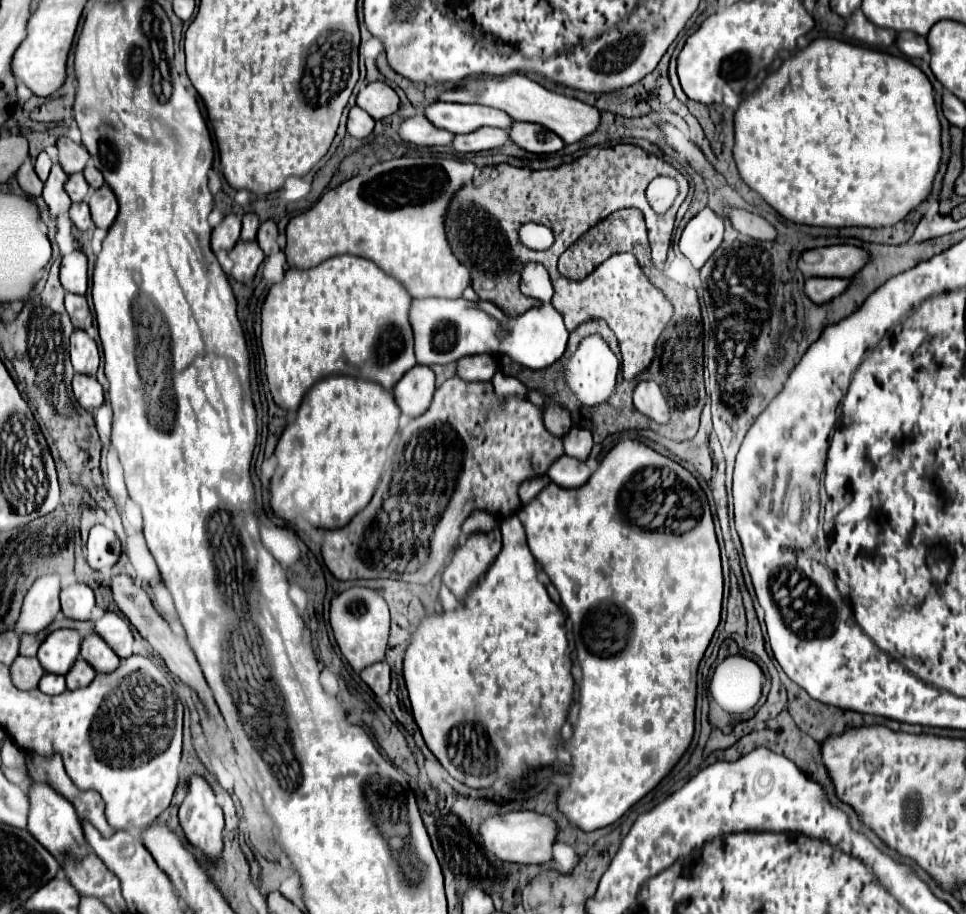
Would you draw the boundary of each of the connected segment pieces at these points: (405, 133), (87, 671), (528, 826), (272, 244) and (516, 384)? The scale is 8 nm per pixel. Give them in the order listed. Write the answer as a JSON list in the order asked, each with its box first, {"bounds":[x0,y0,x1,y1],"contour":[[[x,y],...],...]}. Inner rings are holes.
[{"bounds":[399,113,455,145],"contour":[[[417,113],[415,117],[401,123],[399,135],[403,141],[409,141],[413,145],[449,145],[455,137],[455,133],[435,127],[421,113]]]},{"bounds":[65,657,95,691],"contour":[[[79,657],[75,661],[75,665],[69,669],[69,673],[65,675],[67,689],[73,691],[73,689],[79,689],[79,687],[85,687],[85,685],[89,685],[93,681],[93,677],[95,677],[95,669],[87,661],[83,661]]]},{"bounds":[481,811,557,863],"contour":[[[511,811],[505,815],[489,817],[481,825],[483,843],[491,853],[503,861],[513,863],[549,863],[553,859],[551,847],[557,837],[557,823],[549,815],[539,815],[533,811]]]},{"bounds":[257,219,279,255],"contour":[[[267,219],[259,225],[259,231],[257,231],[257,243],[259,247],[263,249],[265,255],[273,255],[279,251],[279,245],[277,245],[277,223],[273,219]]]},{"bounds":[491,371,527,397],"contour":[[[501,371],[495,373],[495,377],[491,379],[495,391],[499,393],[499,397],[507,397],[507,395],[513,395],[513,393],[519,393],[519,395],[527,395],[527,387],[515,379],[515,377],[509,377],[509,375],[503,375]]]}]

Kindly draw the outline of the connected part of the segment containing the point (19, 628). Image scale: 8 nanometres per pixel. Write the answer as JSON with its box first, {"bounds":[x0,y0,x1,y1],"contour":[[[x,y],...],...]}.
{"bounds":[15,575,59,635],"contour":[[[57,575],[39,577],[39,581],[35,581],[35,585],[27,591],[15,631],[35,635],[47,629],[59,613],[59,589]]]}

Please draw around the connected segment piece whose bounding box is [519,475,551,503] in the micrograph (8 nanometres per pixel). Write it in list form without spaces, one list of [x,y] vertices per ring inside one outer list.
[[[545,475],[545,477],[537,477],[537,479],[529,479],[529,481],[525,481],[523,485],[521,485],[521,489],[519,489],[519,497],[521,497],[521,501],[525,501],[525,503],[529,503],[541,489],[545,489],[547,485],[551,483],[551,479]]]

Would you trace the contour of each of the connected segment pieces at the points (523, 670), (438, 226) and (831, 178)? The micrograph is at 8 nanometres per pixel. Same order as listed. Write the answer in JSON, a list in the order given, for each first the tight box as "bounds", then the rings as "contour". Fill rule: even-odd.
[{"bounds":[403,515,575,789],"contour":[[[511,515],[507,521],[501,521],[499,529],[503,533],[503,549],[501,549],[499,557],[495,559],[495,563],[489,567],[487,575],[483,575],[479,585],[475,585],[475,589],[471,589],[471,593],[467,595],[467,599],[463,601],[463,605],[457,611],[433,613],[421,621],[421,625],[417,627],[417,631],[411,637],[411,643],[405,651],[405,663],[403,663],[403,675],[405,675],[405,683],[407,683],[411,707],[413,707],[413,717],[421,729],[421,735],[423,735],[429,751],[439,759],[439,763],[449,771],[451,777],[455,777],[457,781],[461,781],[469,787],[475,787],[475,789],[491,787],[493,781],[499,777],[505,777],[509,781],[519,781],[527,773],[537,771],[541,767],[549,767],[555,763],[557,745],[561,743],[561,727],[567,721],[569,705],[573,701],[573,685],[575,685],[573,675],[571,675],[573,663],[569,659],[565,615],[551,601],[551,597],[547,595],[547,589],[537,581],[537,565],[535,565],[535,557],[531,555],[531,551],[527,547],[525,529],[523,529],[517,515]]]},{"bounds":[285,157,475,297],"contour":[[[401,157],[401,159],[391,159],[391,161],[385,161],[385,163],[377,163],[365,175],[357,175],[357,177],[353,177],[349,181],[343,181],[339,187],[323,193],[321,199],[309,211],[293,217],[287,223],[287,245],[285,245],[287,261],[291,261],[291,265],[295,269],[307,269],[307,267],[311,269],[311,267],[319,265],[321,261],[325,261],[325,259],[329,259],[333,255],[343,255],[343,253],[361,255],[361,257],[367,257],[369,261],[373,261],[379,269],[389,273],[393,279],[403,283],[403,287],[409,291],[411,297],[461,297],[463,289],[471,283],[471,277],[469,277],[467,269],[453,257],[451,247],[447,245],[447,239],[445,239],[445,233],[443,233],[443,217],[447,213],[447,205],[449,205],[451,197],[455,195],[455,191],[459,187],[463,187],[467,181],[471,181],[473,173],[475,173],[475,163],[457,161],[457,159],[443,159],[443,157]]]},{"bounds":[733,39,941,229],"contour":[[[815,39],[805,49],[797,51],[787,61],[783,61],[783,65],[775,73],[767,75],[767,79],[759,85],[759,89],[749,93],[741,101],[739,109],[735,111],[733,157],[743,181],[753,191],[757,191],[773,209],[777,209],[785,219],[793,223],[821,225],[821,227],[875,227],[875,229],[895,225],[923,199],[927,199],[933,185],[933,177],[941,161],[941,123],[937,119],[933,87],[919,67],[911,65],[901,57],[851,45],[839,39]]]}]

